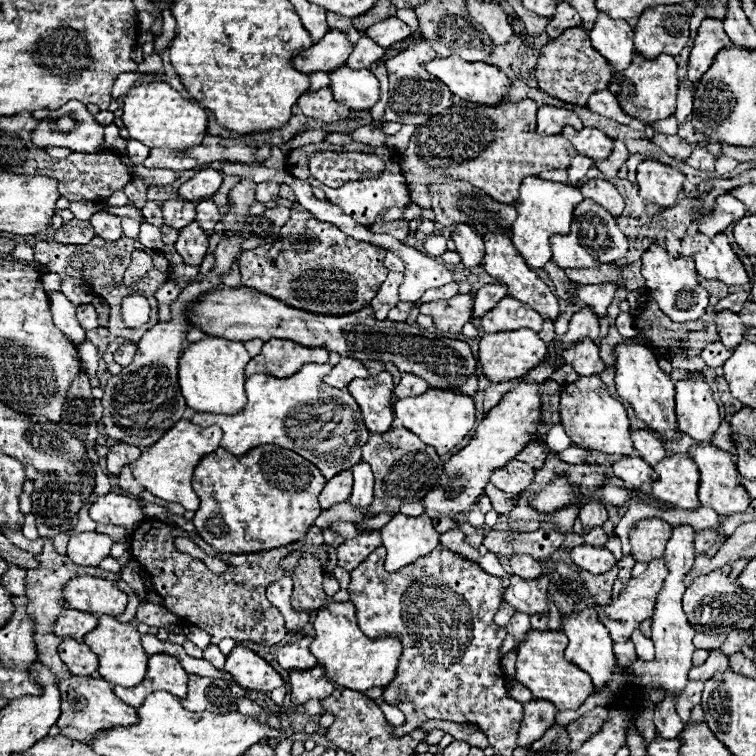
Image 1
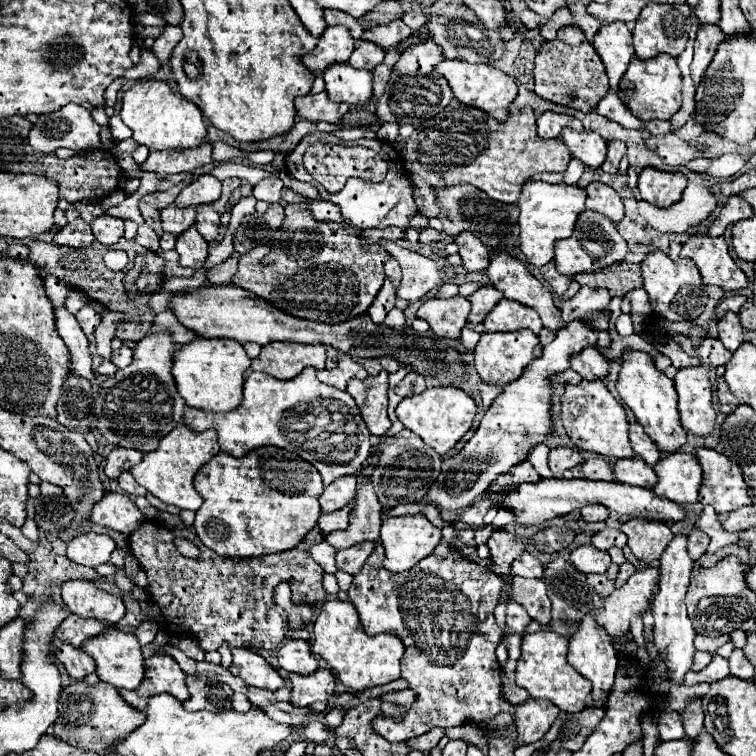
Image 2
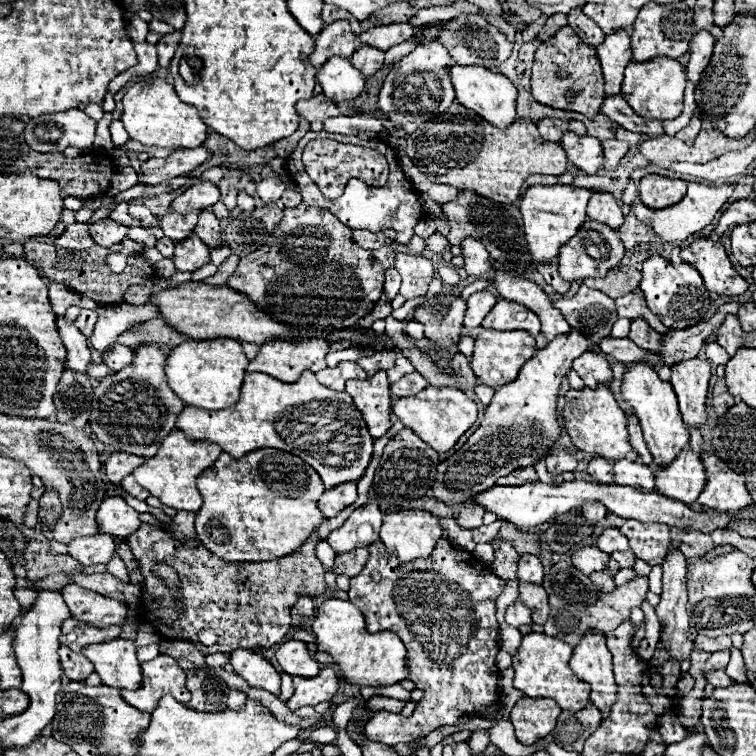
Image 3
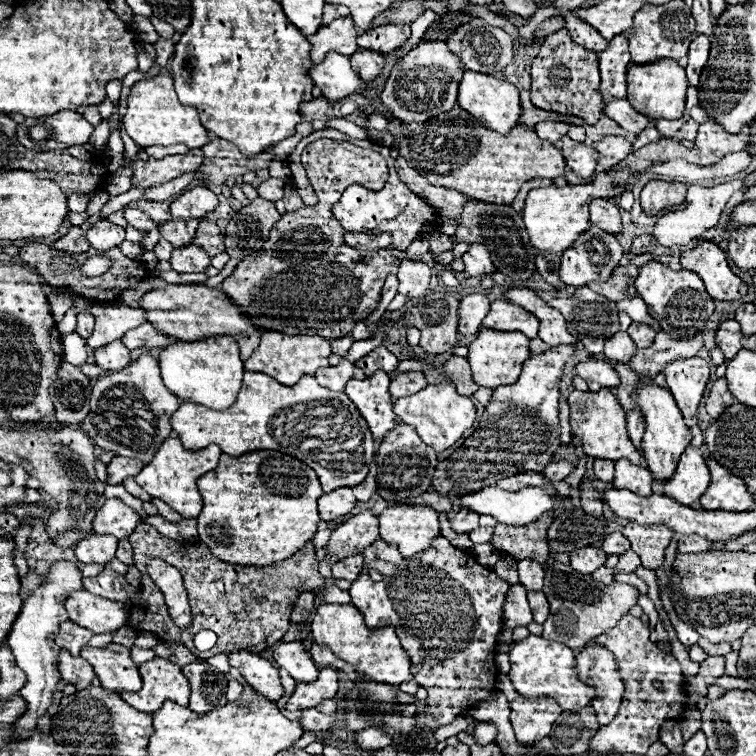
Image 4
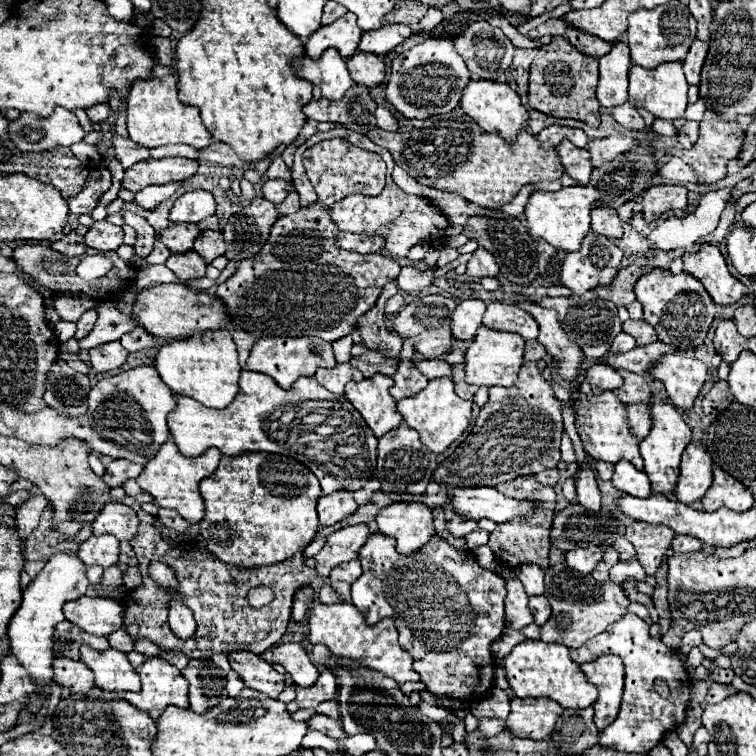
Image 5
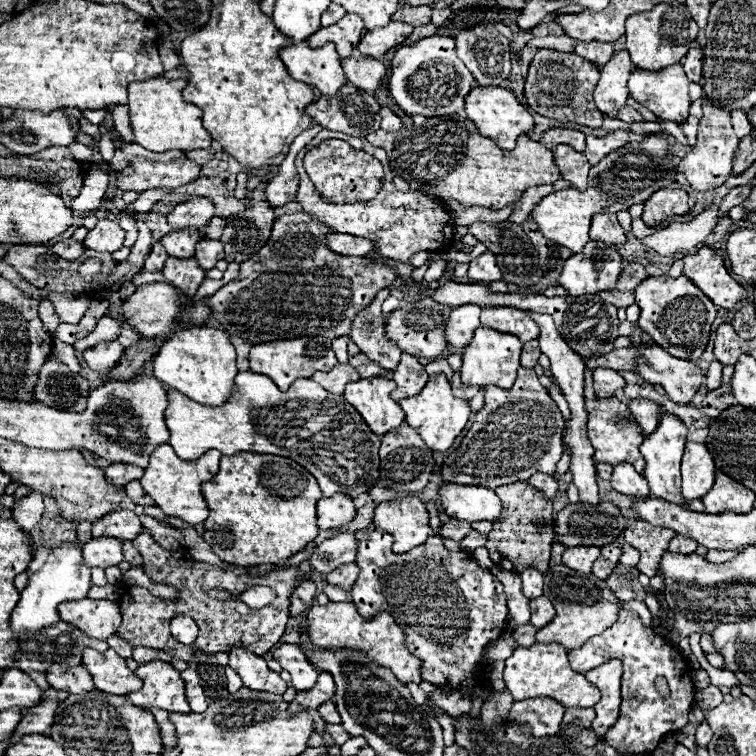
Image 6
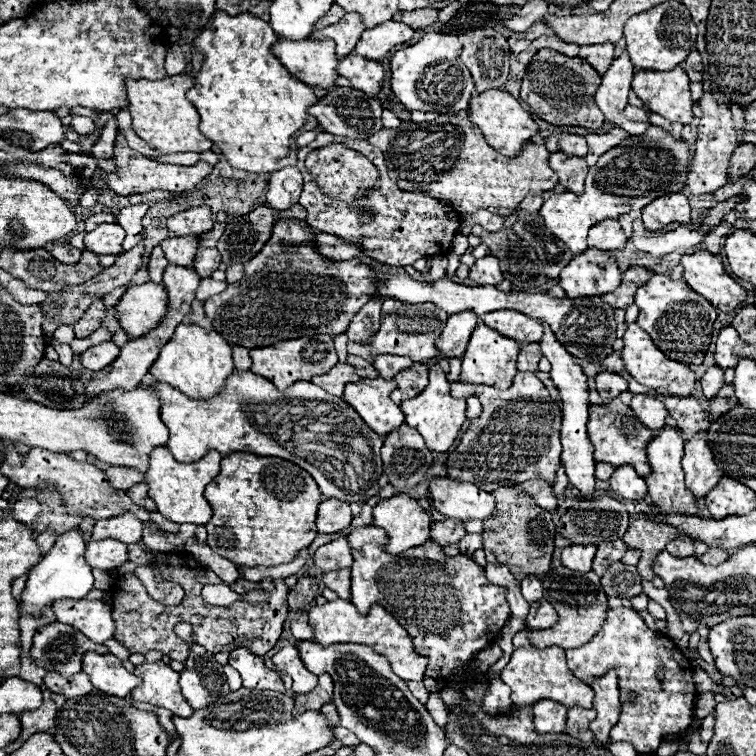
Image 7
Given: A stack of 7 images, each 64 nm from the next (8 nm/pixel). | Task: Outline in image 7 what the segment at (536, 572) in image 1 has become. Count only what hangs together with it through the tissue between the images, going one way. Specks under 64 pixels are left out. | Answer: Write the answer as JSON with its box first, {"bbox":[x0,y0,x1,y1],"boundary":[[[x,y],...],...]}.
{"bbox":[520,576,542,602],"boundary":[[[524,576],[520,582],[522,594],[528,602],[538,602],[542,600],[542,582],[538,576]]]}

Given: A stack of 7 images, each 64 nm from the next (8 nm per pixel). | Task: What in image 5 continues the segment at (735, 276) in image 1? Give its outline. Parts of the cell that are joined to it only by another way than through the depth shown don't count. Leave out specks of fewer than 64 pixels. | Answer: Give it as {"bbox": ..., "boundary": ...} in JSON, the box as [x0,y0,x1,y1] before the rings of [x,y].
{"bbox":[684,244,748,304],"boundary":[[[700,244],[698,252],[684,254],[684,272],[698,278],[716,304],[734,304],[748,294],[748,288],[736,280],[726,266],[724,256],[712,244]]]}

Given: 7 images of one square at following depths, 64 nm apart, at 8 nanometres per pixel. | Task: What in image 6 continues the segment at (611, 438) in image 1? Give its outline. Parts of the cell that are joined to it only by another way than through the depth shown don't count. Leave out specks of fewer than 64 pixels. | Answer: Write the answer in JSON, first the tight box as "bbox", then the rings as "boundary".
{"bbox":[584,396,644,472],"boundary":[[[616,396],[586,400],[584,406],[588,412],[588,438],[594,446],[594,462],[606,462],[612,466],[620,462],[630,462],[638,472],[644,472],[644,458],[638,450],[638,446],[644,440],[644,434],[634,422],[628,406],[620,402]]]}

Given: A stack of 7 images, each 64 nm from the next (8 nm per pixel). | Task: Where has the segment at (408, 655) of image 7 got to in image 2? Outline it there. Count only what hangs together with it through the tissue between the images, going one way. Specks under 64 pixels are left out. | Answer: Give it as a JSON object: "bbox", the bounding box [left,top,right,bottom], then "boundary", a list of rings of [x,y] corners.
{"bbox":[312,600,404,692],"boundary":[[[328,600],[318,610],[320,612],[314,620],[312,652],[328,664],[328,668],[344,686],[362,692],[366,688],[382,686],[400,678],[400,658],[404,654],[404,646],[398,636],[364,634],[358,612],[348,600]]]}

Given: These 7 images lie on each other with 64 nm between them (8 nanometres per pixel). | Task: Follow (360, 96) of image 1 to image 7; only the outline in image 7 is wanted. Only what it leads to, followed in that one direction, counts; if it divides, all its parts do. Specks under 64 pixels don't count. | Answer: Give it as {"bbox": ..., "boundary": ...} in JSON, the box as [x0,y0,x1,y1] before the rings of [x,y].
{"bbox":[274,38,338,90],"boundary":[[[280,38],[274,44],[276,58],[290,70],[294,78],[306,82],[308,86],[320,86],[324,90],[336,88],[338,56],[334,52],[334,42],[314,42],[314,40],[286,40]]]}

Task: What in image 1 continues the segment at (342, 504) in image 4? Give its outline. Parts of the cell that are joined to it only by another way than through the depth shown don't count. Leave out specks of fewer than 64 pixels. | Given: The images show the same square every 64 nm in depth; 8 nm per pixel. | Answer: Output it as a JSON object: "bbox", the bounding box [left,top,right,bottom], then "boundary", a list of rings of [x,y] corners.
{"bbox":[318,470,352,510],"boundary":[[[342,470],[342,472],[338,472],[338,476],[334,476],[332,480],[326,482],[324,490],[318,496],[318,502],[326,510],[326,508],[332,508],[334,504],[346,502],[350,498],[350,494],[352,494],[352,472]]]}

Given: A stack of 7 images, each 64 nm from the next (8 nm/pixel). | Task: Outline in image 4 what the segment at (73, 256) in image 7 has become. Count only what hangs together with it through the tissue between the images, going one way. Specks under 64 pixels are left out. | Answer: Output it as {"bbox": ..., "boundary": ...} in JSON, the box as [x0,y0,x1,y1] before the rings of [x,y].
{"bbox":[52,226,90,252],"boundary":[[[72,226],[68,230],[68,234],[58,238],[52,246],[58,250],[64,250],[64,252],[86,252],[90,248],[90,244],[86,240],[86,230],[82,230],[80,226]]]}

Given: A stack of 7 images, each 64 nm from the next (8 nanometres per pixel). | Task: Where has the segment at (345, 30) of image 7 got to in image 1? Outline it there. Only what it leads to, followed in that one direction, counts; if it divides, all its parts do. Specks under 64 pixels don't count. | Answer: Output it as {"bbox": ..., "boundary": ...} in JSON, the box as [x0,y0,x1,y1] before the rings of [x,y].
{"bbox":[292,30,352,74],"boundary":[[[330,30],[322,40],[318,40],[308,52],[294,56],[292,64],[298,68],[298,72],[312,74],[312,72],[334,72],[342,66],[346,66],[346,60],[352,52],[350,40],[338,32]]]}

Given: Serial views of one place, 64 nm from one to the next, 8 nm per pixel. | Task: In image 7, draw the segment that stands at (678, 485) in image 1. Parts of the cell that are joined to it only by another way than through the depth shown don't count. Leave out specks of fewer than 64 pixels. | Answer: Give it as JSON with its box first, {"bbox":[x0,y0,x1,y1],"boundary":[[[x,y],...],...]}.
{"bbox":[682,436,722,496],"boundary":[[[692,436],[686,442],[684,458],[682,458],[682,468],[684,468],[684,482],[686,488],[696,496],[706,496],[722,478],[720,468],[714,464],[714,456],[708,448],[708,442],[700,436]]]}

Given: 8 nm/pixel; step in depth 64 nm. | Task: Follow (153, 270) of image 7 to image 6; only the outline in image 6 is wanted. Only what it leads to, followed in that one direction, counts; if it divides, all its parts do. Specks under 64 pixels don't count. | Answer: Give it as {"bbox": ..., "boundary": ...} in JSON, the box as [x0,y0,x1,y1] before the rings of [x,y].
{"bbox":[144,244,168,270],"boundary":[[[154,244],[148,258],[146,258],[146,264],[144,264],[144,270],[160,270],[164,266],[164,262],[168,260],[168,252],[162,248],[162,244]]]}

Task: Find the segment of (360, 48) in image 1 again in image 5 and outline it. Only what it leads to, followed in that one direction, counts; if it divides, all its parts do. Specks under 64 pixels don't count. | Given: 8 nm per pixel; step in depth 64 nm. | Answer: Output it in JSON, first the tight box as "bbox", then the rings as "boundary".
{"bbox":[346,52,384,88],"boundary":[[[356,52],[346,60],[346,66],[352,74],[352,78],[358,84],[364,84],[368,88],[380,84],[384,80],[384,62],[376,54],[366,54],[366,52]]]}

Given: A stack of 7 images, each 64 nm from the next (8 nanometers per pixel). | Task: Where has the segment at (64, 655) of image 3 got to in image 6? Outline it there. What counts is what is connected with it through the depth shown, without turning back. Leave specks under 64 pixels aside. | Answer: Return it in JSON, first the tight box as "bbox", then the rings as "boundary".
{"bbox":[46,664,94,694],"boundary":[[[50,664],[46,678],[52,688],[66,690],[70,694],[86,694],[86,692],[94,690],[92,676],[90,676],[90,672],[86,672],[86,668],[82,664],[72,666],[68,670],[64,670],[62,664]]]}

